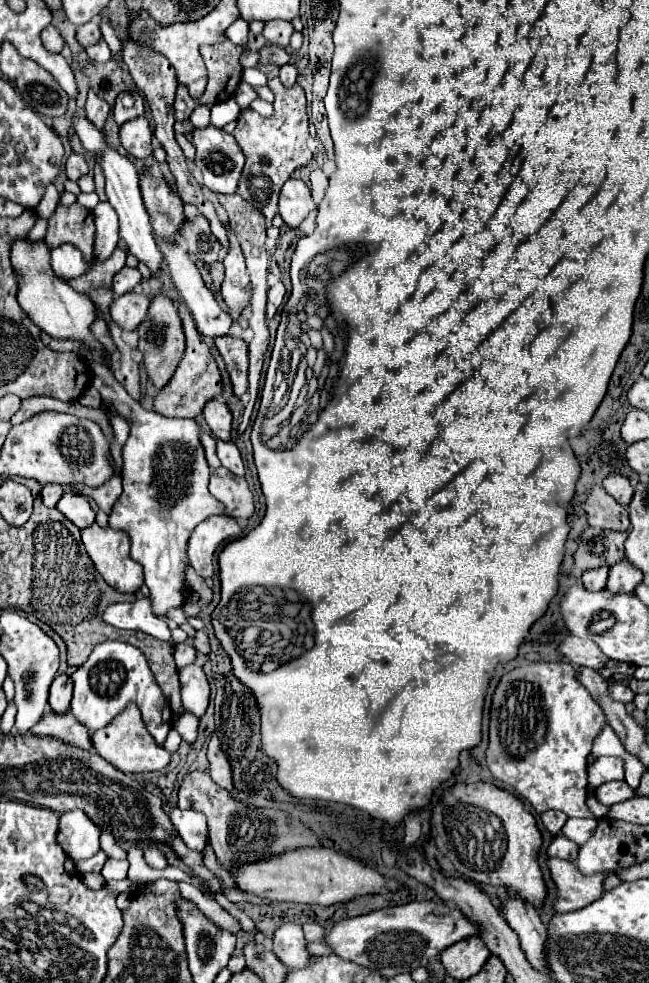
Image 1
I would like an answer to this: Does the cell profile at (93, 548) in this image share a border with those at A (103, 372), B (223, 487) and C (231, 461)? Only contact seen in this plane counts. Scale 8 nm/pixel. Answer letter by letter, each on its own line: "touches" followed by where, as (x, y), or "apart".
A: touches (129, 551)
B: apart
C: apart

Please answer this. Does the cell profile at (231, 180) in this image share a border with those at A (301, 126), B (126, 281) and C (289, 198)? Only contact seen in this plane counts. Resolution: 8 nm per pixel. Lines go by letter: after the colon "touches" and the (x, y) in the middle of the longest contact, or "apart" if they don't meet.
A: touches (244, 158)
B: apart
C: apart

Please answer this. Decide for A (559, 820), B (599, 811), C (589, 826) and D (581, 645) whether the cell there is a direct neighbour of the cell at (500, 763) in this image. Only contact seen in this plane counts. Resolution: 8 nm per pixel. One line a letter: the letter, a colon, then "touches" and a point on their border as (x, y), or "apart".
A: touches (556, 809)
B: touches (587, 806)
C: touches (581, 816)
D: touches (571, 663)

